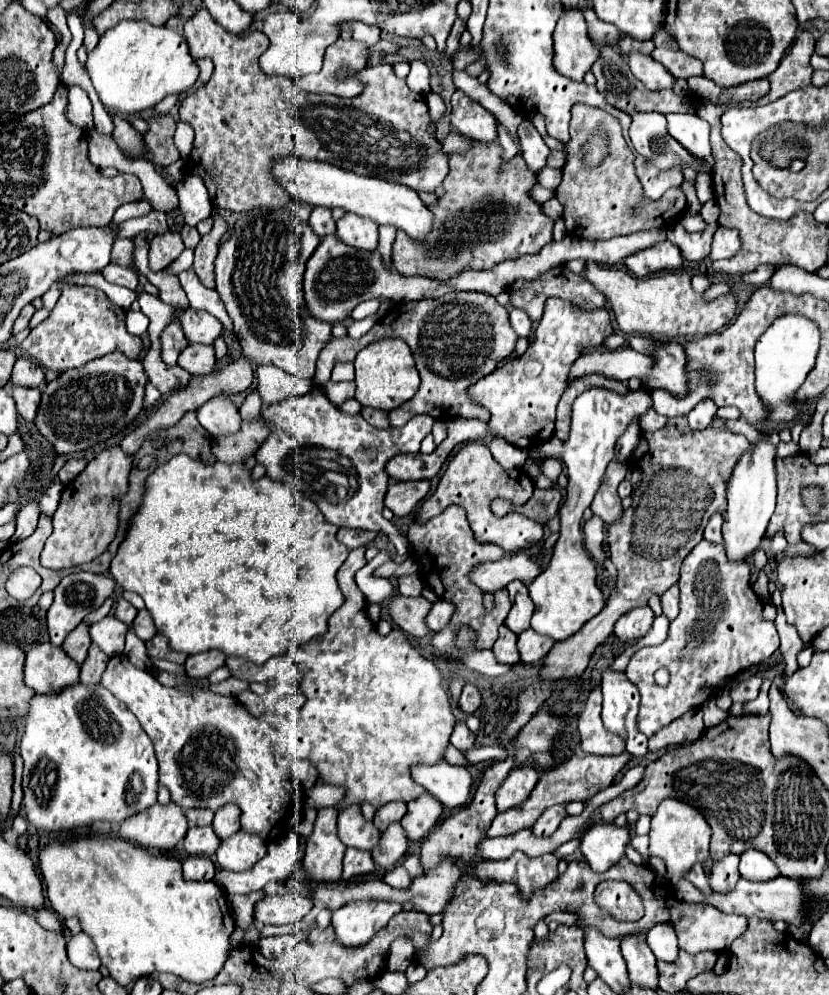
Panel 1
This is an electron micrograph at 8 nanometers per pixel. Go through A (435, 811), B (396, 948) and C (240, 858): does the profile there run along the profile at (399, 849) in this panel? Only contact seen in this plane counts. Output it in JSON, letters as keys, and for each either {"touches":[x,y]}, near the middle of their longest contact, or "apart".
{"A":{"touches":[405,833]},"B":"apart","C":"apart"}

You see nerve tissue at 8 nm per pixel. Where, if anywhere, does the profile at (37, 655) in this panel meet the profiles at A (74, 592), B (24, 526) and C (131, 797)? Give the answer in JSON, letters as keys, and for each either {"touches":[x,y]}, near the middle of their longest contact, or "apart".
{"A":{"touches":[54,645]},"B":"apart","C":{"touches":[59,691]}}

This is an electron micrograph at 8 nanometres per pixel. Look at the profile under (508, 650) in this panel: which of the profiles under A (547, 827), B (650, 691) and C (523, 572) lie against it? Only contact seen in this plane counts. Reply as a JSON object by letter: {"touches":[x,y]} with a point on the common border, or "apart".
{"A":"apart","B":"apart","C":"apart"}

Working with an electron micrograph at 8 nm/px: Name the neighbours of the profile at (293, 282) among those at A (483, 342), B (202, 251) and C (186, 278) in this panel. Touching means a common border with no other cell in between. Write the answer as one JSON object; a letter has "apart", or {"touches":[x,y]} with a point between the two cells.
{"A":{"touches":[318,356]},"B":{"touches":[214,264]},"C":{"touches":[225,309]}}

